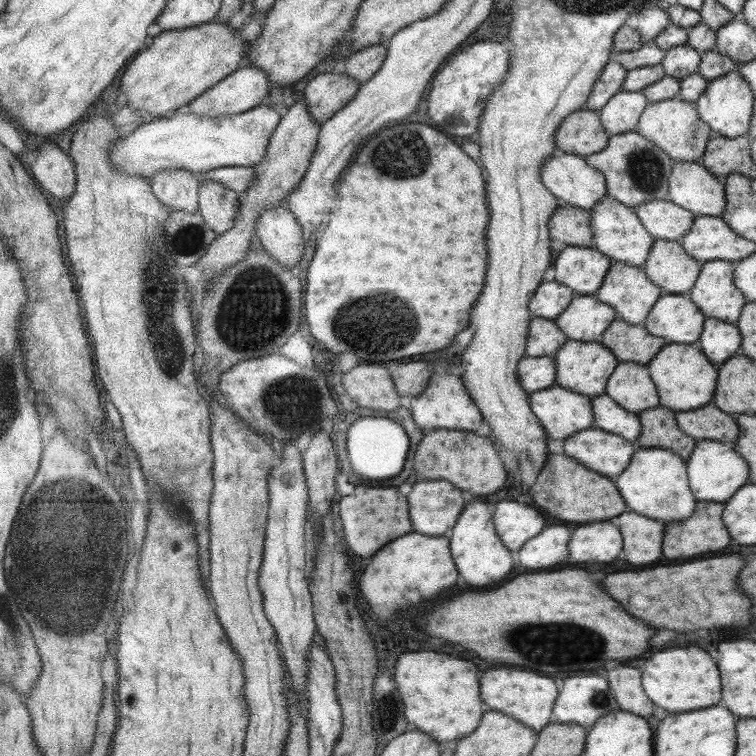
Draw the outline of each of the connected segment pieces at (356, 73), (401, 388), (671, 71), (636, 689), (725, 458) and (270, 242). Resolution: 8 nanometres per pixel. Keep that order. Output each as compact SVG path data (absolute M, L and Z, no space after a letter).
M381 43L344 55L345 70L343 70L343 74L349 75L360 84L364 84L379 71L385 56L386 50Z
M429 362L399 364L395 370L390 372L397 394L413 398L421 394L433 374L433 367Z
M685 44L664 51L660 65L666 76L681 80L689 74L697 73L699 62L700 54L697 50Z
M617 666L615 670L609 670L604 675L621 710L627 710L637 716L649 716L653 712L655 706L641 690L641 674L637 668Z
M696 441L689 460L685 462L688 486L697 500L713 500L725 502L731 494L747 482L747 462L739 454L735 454L729 446L721 442Z
M279 204L266 208L255 219L255 235L261 247L283 267L296 268L303 256L304 243L301 226L293 214Z

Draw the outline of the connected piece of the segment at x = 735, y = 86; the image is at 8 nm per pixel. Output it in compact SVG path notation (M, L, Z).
M732 70L724 76L719 76L708 82L705 91L693 104L698 117L709 126L712 135L720 135L726 138L736 138L746 135L751 120L754 97L747 82L737 72Z

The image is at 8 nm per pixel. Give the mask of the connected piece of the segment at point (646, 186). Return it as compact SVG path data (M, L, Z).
M637 131L612 135L603 150L584 159L591 168L603 173L606 195L624 206L633 209L645 202L669 200L668 176L675 162L653 142L640 136Z

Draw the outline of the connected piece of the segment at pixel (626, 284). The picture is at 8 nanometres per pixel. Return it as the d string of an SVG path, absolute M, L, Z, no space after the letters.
M613 262L603 277L601 286L593 294L597 300L611 306L616 312L616 318L632 325L642 325L647 313L662 290L651 283L642 267L629 266L623 262Z

